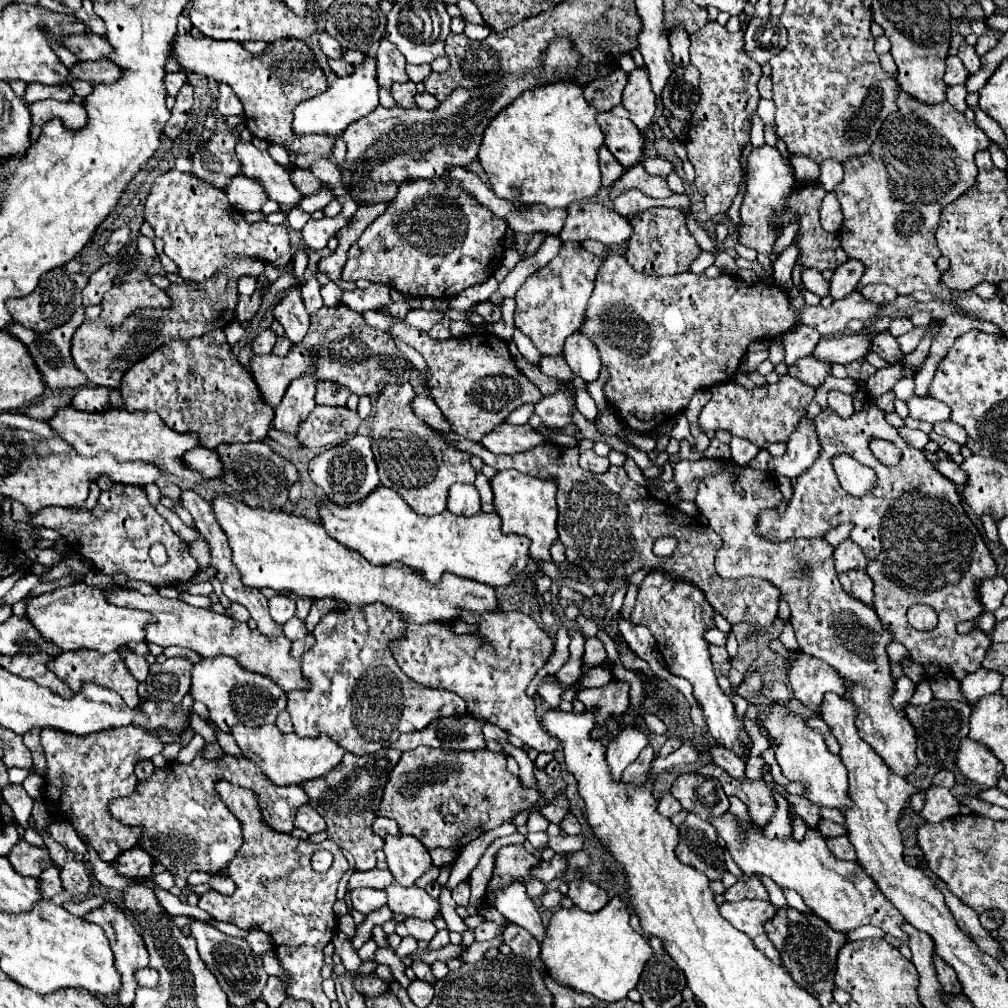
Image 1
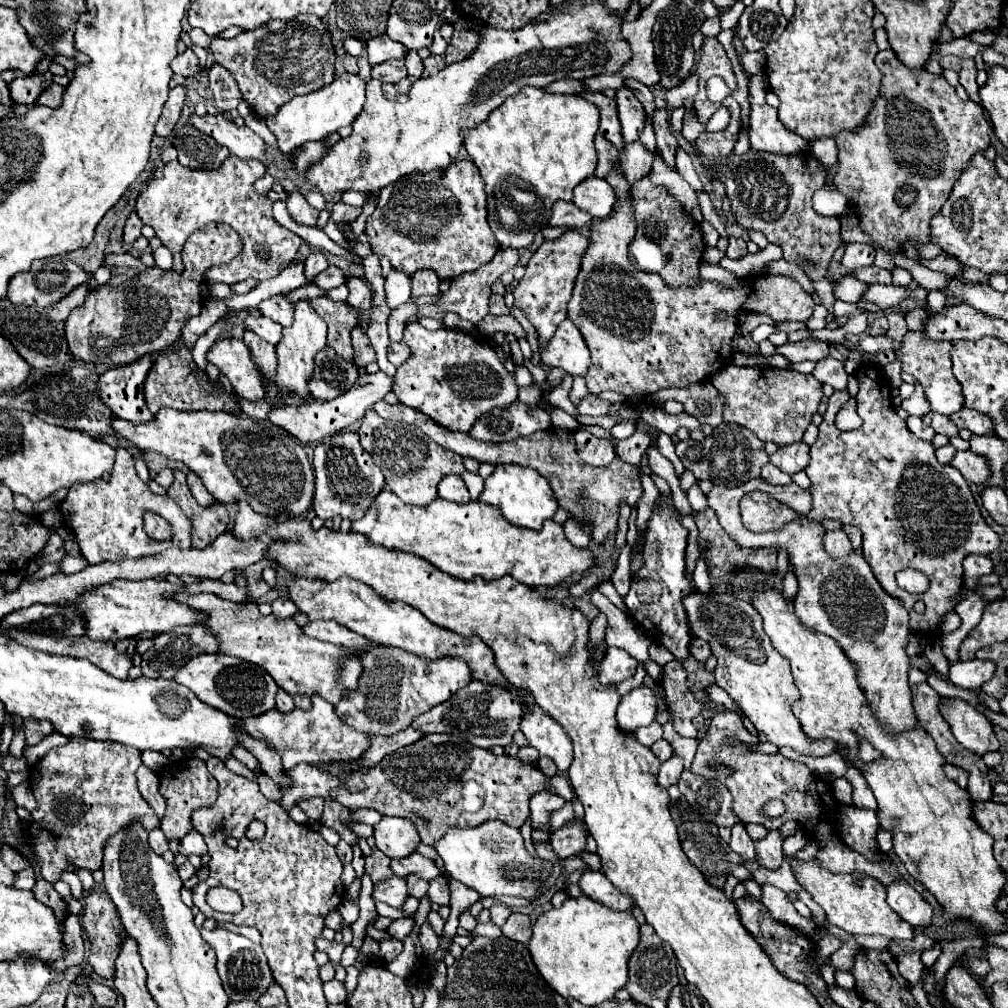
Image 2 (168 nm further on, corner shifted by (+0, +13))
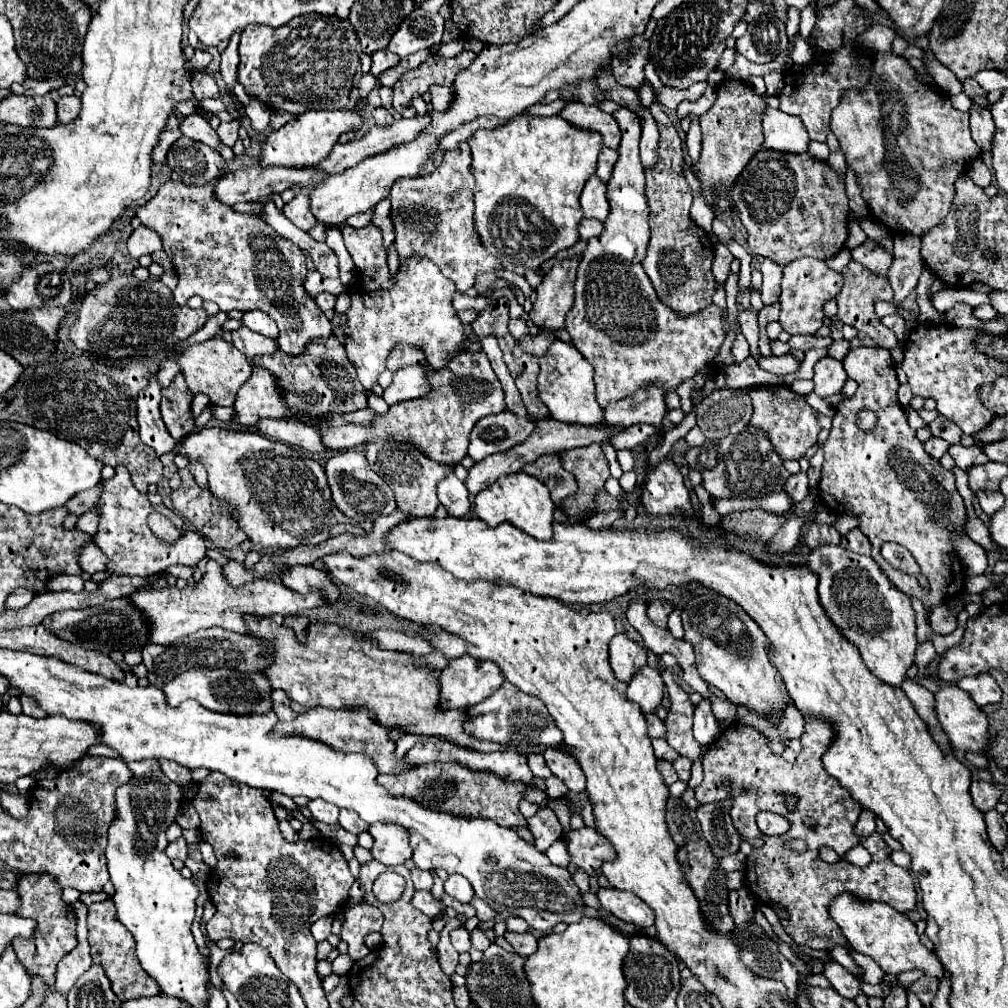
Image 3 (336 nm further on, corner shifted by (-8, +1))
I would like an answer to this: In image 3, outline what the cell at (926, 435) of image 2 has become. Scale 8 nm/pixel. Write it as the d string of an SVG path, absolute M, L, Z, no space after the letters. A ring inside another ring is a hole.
M931 436L931 438L925 442L925 452L927 452L931 458L935 458L935 460L939 460L939 458L947 452L947 448L949 448L949 444L947 444L945 440L941 440L941 438L935 438L935 436Z

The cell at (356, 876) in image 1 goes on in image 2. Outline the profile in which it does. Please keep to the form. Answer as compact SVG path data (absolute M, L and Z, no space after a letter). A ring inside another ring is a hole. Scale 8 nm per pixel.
M417 852L409 854L401 860L393 860L391 870L395 872L395 876L401 876L401 878L405 878L409 874L417 874L423 880L433 880L437 876L445 876L445 872L441 872L433 860L417 854Z

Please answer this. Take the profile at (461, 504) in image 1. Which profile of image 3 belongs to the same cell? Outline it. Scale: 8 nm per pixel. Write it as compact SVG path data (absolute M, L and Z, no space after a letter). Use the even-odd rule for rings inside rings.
M455 474L437 484L437 496L445 510L455 518L465 518L471 512L471 494Z

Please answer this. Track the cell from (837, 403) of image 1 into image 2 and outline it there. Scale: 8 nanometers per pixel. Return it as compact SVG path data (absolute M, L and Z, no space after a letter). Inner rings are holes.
M827 356L827 358L821 358L813 372L811 372L821 384L829 384L833 386L835 390L845 390L847 388L847 374L843 370L843 364L839 360L835 360L833 356Z

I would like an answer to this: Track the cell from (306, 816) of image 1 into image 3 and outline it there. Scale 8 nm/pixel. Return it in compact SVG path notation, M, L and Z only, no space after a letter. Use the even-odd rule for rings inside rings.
M319 798L307 804L311 810L311 816L323 824L337 824L337 816L339 816L339 808L329 804L329 802L321 802Z

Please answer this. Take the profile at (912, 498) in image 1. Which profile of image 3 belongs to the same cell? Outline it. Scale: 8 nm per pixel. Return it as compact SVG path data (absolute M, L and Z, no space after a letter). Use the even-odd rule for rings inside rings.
M879 346L853 348L845 356L843 366L859 388L851 398L841 400L835 406L833 428L823 444L825 464L819 496L829 510L837 514L843 510L859 520L859 530L871 540L873 560L897 590L923 602L929 618L933 606L957 596L965 586L965 574L953 546L953 534L965 534L967 508L955 488L951 470L945 470L939 460L933 460L925 452L923 442L915 438L915 430L905 422L905 410L897 400L899 380L889 350ZM861 410L877 414L877 426L873 430L861 430L857 426ZM885 542L903 544L911 552L921 574L931 582L931 592L925 592L919 586L917 576L899 572L885 562L881 556L881 546Z

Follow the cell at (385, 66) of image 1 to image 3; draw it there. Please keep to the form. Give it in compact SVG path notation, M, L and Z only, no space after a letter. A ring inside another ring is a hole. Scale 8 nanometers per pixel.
M377 50L377 52L373 54L371 74L373 74L373 76L379 76L381 72L385 72L385 70L389 70L389 68L397 66L397 64L399 64L399 60L401 60L401 58L399 58L397 54L389 52L389 50Z

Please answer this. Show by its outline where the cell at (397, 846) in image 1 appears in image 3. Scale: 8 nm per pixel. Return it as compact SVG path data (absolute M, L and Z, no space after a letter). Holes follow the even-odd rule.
M373 824L369 834L375 838L371 854L377 862L387 866L405 864L413 858L413 850L409 844L409 832L397 824Z

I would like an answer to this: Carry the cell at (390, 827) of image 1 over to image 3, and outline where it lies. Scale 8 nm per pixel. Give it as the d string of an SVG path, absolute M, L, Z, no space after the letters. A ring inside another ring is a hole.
M341 810L341 814L339 814L339 824L341 824L347 832L351 832L351 834L355 834L355 836L359 836L361 832L367 832L367 830L369 830L369 824L367 824L365 820L357 818L357 814L353 814L351 810Z

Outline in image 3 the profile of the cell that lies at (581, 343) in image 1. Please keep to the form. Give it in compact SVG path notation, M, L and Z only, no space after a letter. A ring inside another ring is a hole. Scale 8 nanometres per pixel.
M555 338L547 352L539 358L539 396L547 404L549 412L559 422L571 424L597 424L601 422L603 408L595 400L593 366L583 358L583 354L569 342Z

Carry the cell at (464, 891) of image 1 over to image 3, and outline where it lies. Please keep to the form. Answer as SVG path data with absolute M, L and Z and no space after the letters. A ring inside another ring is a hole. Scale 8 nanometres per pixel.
M475 896L469 904L477 910L477 918L479 918L479 920L493 920L495 914L497 914L489 904L485 904L485 902L483 902L481 898L477 898L477 896Z

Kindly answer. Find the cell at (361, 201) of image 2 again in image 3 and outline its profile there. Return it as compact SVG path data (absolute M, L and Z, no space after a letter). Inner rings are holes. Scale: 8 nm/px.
M385 198L385 200L381 200L377 206L375 206L375 210L373 210L373 218L371 218L371 222L377 226L377 228L381 228L381 232L383 232L383 248L385 248L385 252L389 252L389 246L393 244L393 224L391 224L391 218L389 218L389 208L391 208L391 204L389 204L389 200Z

